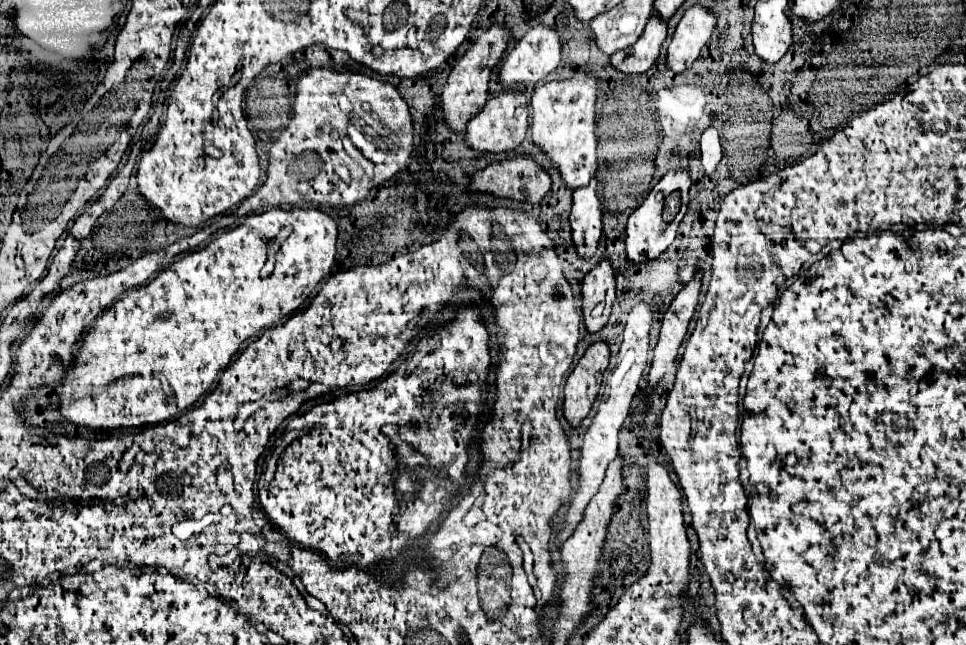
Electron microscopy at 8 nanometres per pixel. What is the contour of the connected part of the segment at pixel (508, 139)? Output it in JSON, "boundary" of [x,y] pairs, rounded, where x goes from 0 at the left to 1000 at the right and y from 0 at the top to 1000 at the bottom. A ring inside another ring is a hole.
{"boundary":[[[520,140],[503,155],[503,164],[484,189],[482,223],[495,236],[526,236],[538,226],[547,198],[547,152],[542,140]]]}

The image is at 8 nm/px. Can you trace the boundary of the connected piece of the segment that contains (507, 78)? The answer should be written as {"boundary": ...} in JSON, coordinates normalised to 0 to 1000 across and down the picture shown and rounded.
{"boundary":[[[555,37],[553,43],[547,43],[547,50],[538,59],[532,78],[522,90],[522,99],[518,105],[518,127],[522,136],[536,136],[536,130],[557,130],[559,124],[563,124],[567,112],[571,112],[580,99],[580,87],[582,87],[580,50],[571,40]]]}

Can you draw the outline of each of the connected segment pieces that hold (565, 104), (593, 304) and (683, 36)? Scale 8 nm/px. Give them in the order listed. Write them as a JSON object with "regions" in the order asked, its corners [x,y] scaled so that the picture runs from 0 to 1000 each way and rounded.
{"regions":[[[[596,109],[588,124],[571,124],[557,130],[551,149],[553,186],[551,217],[561,226],[571,245],[571,254],[582,267],[590,295],[607,288],[619,260],[619,214],[617,214],[617,149],[623,124],[609,109]]],[[[623,400],[615,419],[607,425],[602,434],[602,481],[605,481],[605,499],[609,515],[619,515],[625,509],[631,490],[631,478],[636,468],[636,450],[638,450],[638,425],[631,400]]],[[[727,6],[712,12],[700,40],[696,65],[692,71],[692,102],[698,112],[708,112],[723,90],[725,74],[735,62],[741,43],[741,19]]]]}

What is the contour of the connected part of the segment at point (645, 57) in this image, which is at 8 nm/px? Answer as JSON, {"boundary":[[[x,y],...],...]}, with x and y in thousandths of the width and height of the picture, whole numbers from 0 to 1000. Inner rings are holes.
{"boundary":[[[675,22],[660,65],[652,78],[640,78],[640,84],[631,87],[631,99],[646,115],[663,115],[669,112],[683,84],[683,71],[689,62],[689,40],[681,22]]]}

